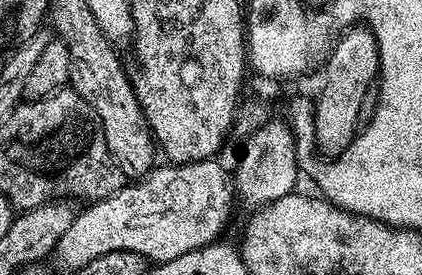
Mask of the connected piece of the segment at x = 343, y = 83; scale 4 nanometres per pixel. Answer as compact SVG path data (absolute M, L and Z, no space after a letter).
M364 24L350 25L334 42L324 62L325 79L321 82L321 91L315 97L313 107L314 140L316 149L321 154L323 152L328 156L336 156L343 153L357 137L359 131L356 120L359 118L358 111L363 104L363 96L374 89L379 78L381 65L375 36Z

